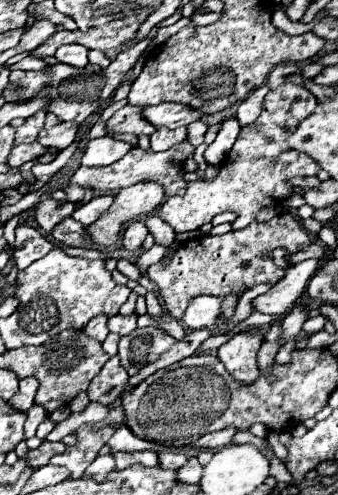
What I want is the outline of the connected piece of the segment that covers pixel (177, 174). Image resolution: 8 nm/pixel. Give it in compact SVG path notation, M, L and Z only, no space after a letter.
M181 142L177 148L167 150L167 152L153 152L153 150L145 152L141 148L133 148L119 162L115 162L111 166L101 166L101 168L85 168L85 166L81 166L77 170L77 178L71 180L71 184L91 188L95 192L105 194L105 192L119 192L121 188L143 182L143 180L153 180L153 182L157 182L157 184L161 184L165 188L165 196L181 196L181 194L185 194L187 180L183 178L185 164L173 160L173 152L177 152L177 150L183 150L187 158L195 152L195 148L189 142Z

